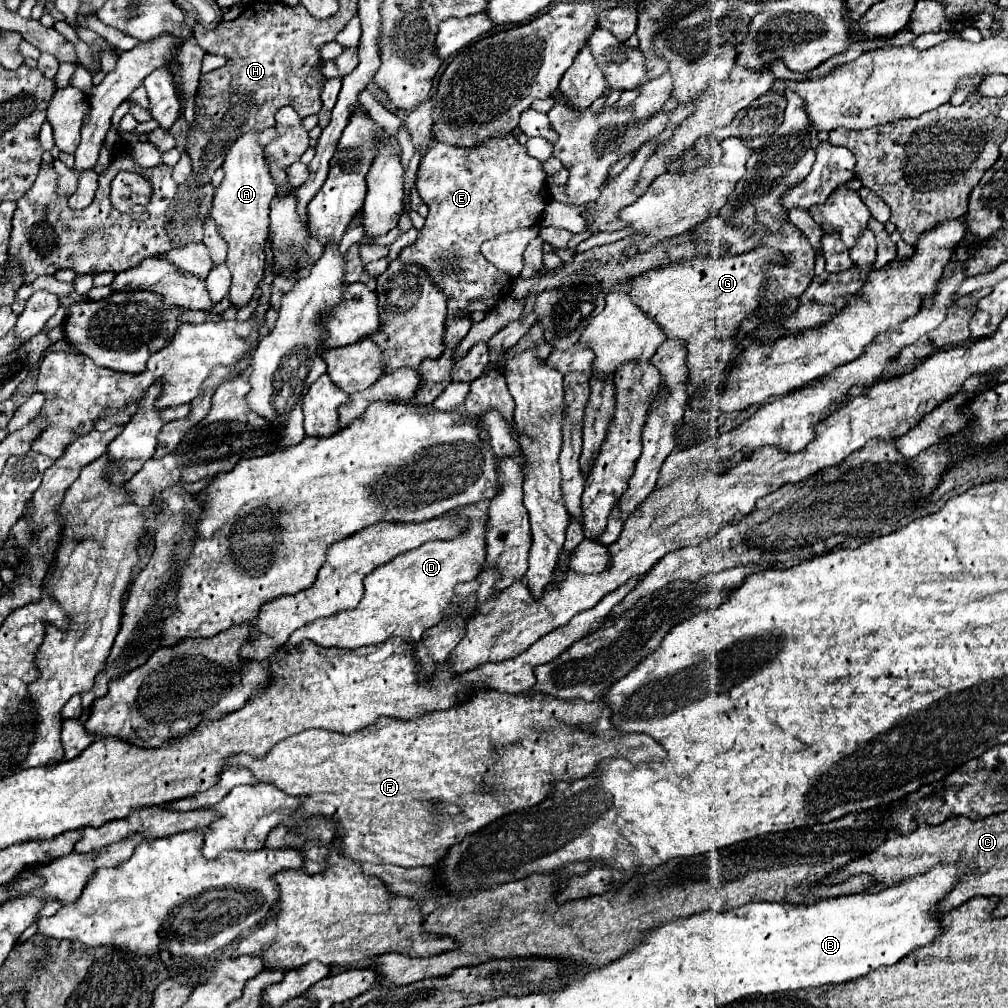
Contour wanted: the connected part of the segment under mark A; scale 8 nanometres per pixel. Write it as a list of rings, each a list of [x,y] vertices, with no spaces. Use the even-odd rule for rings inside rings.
[[[255,132],[245,134],[227,152],[223,162],[225,178],[219,184],[211,208],[211,218],[215,220],[221,238],[227,242],[227,268],[233,274],[229,302],[235,308],[243,308],[253,300],[257,284],[263,278],[265,268],[265,240],[269,236],[269,204],[277,194],[275,180],[269,174],[269,166],[263,160],[263,146],[257,144]]]

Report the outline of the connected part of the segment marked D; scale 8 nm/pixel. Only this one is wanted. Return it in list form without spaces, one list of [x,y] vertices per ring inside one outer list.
[[[475,504],[457,508],[455,514],[469,518],[463,534],[459,534],[455,540],[427,542],[421,548],[391,560],[389,564],[375,568],[365,578],[365,596],[355,610],[339,612],[329,618],[317,618],[305,624],[291,634],[287,648],[299,646],[305,638],[325,648],[359,648],[381,644],[393,636],[399,636],[405,642],[409,640],[409,644],[419,642],[423,632],[435,622],[441,622],[441,618],[451,610],[453,588],[459,582],[475,580],[485,564],[485,524],[489,518],[485,506]]]

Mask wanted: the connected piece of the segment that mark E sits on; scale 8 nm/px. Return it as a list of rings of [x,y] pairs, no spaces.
[[[515,136],[489,140],[473,150],[433,142],[421,158],[417,192],[429,206],[429,216],[419,230],[417,240],[401,250],[399,260],[403,264],[423,266],[431,276],[431,282],[445,294],[449,314],[443,344],[455,348],[473,322],[471,318],[453,318],[453,312],[489,312],[511,292],[511,280],[483,258],[481,244],[499,234],[531,228],[541,222],[541,214],[551,200],[547,176],[543,174],[539,160],[531,158],[527,148],[521,146]]]

